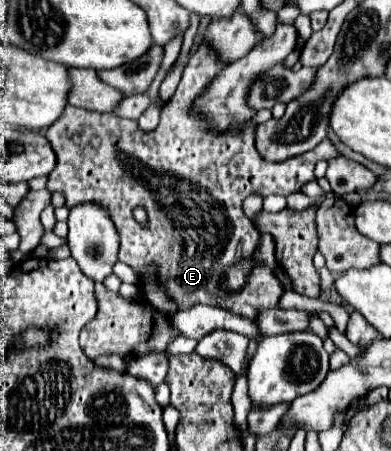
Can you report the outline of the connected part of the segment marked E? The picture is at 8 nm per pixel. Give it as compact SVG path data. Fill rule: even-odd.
M200 44L196 54L184 68L176 94L162 108L160 124L152 132L140 130L136 120L124 120L114 114L98 114L76 106L66 106L62 116L46 132L46 138L52 144L58 158L56 168L48 176L48 188L64 192L66 206L82 202L98 202L110 210L110 216L116 222L120 234L118 258L136 270L140 286L148 284L150 280L156 280L166 290L168 298L176 304L178 310L188 310L192 308L192 304L208 304L244 316L248 320L256 320L258 312L262 312L264 308L278 308L278 302L284 294L284 288L276 278L276 274L272 272L272 268L262 262L254 262L248 282L240 290L228 292L220 284L222 272L228 266L234 266L242 260L252 260L260 244L260 234L256 234L254 224L242 212L242 200L252 192L260 196L268 194L288 196L290 192L300 190L302 184L314 180L314 164L318 160L330 160L338 156L338 152L332 146L332 142L324 138L310 152L274 164L258 156L254 148L256 126L252 122L248 120L232 122L222 132L208 130L208 120L204 120L204 114L196 110L194 100L198 100L198 96L206 90L206 86L226 66L228 62L222 62L218 50L214 50L210 44ZM136 208L146 210L148 214L146 224L134 220L132 212ZM148 266L156 266L156 274L148 274Z

